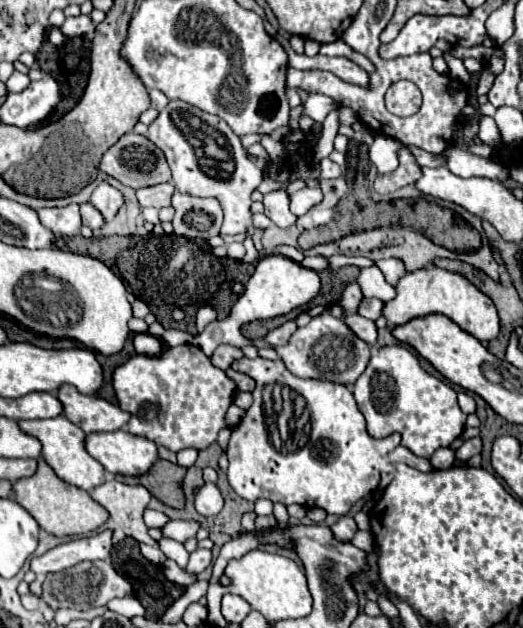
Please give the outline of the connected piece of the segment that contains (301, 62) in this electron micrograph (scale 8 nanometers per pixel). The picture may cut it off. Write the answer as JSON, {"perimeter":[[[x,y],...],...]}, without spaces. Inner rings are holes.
{"perimeter":[[[275,35],[275,39],[285,47],[291,67],[295,67],[295,69],[325,69],[325,71],[335,73],[345,83],[369,87],[369,73],[365,73],[365,69],[357,67],[351,59],[347,59],[347,57],[325,57],[325,55],[315,55],[315,57],[299,55],[291,49],[291,45],[285,37]]]}

